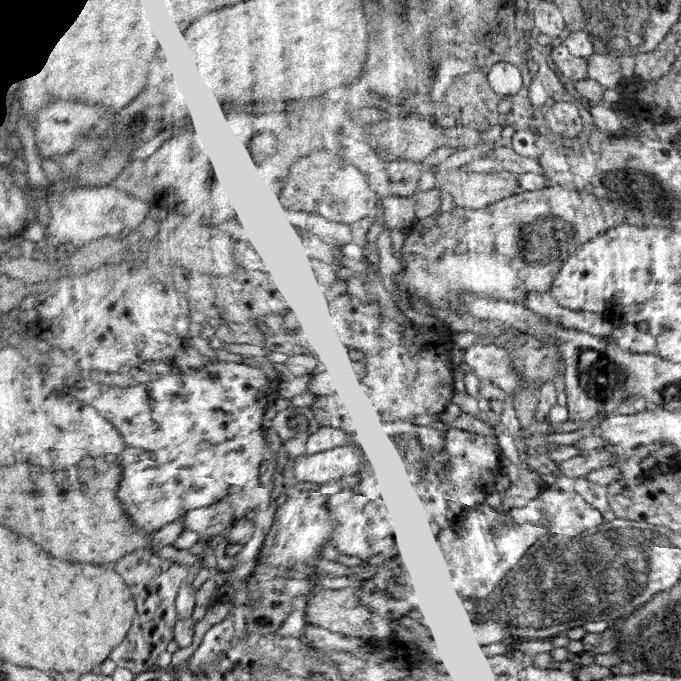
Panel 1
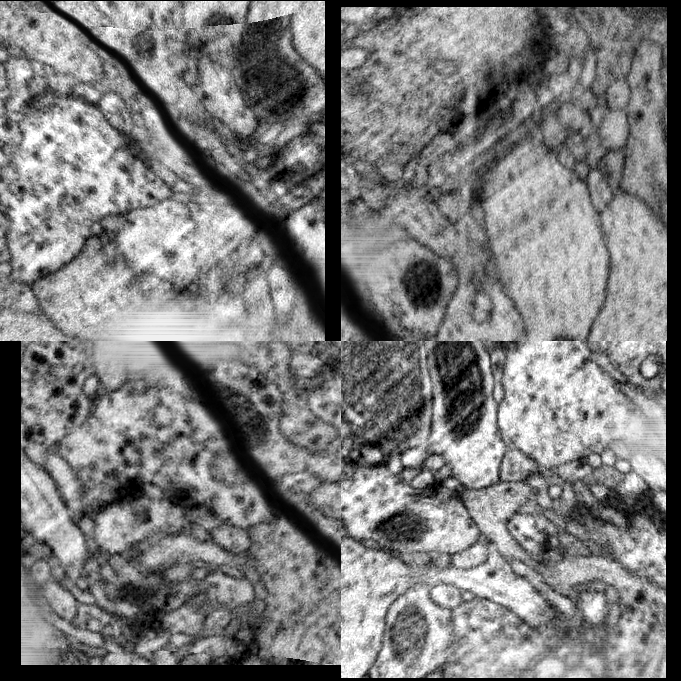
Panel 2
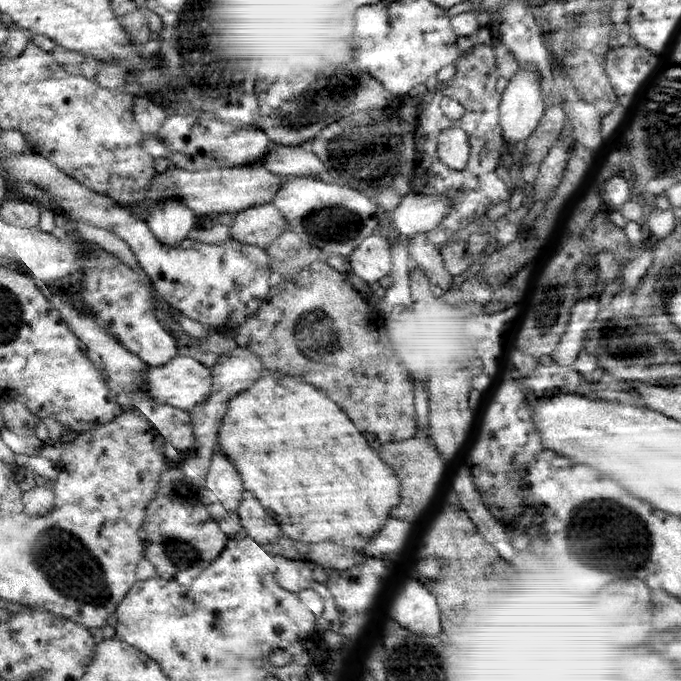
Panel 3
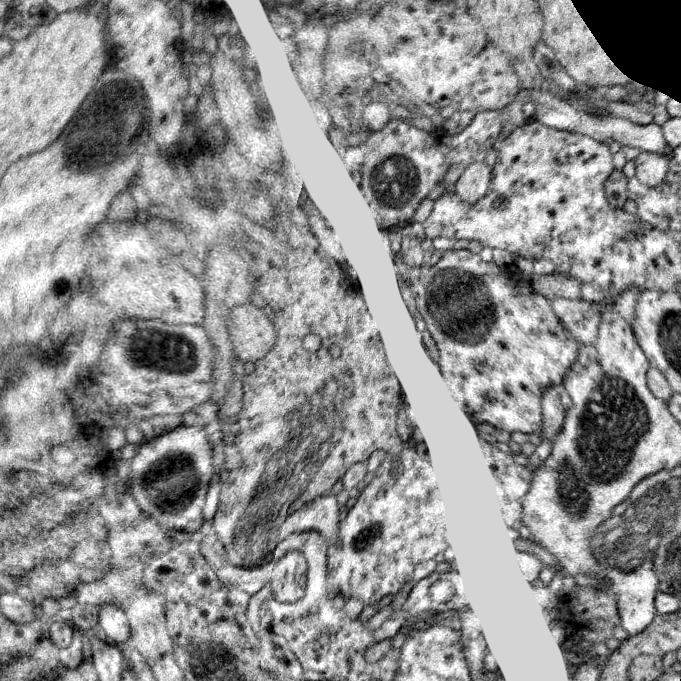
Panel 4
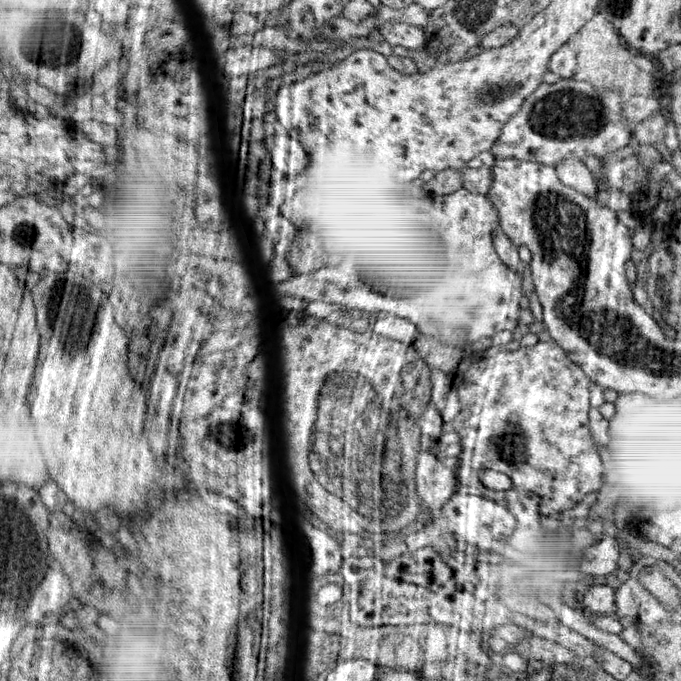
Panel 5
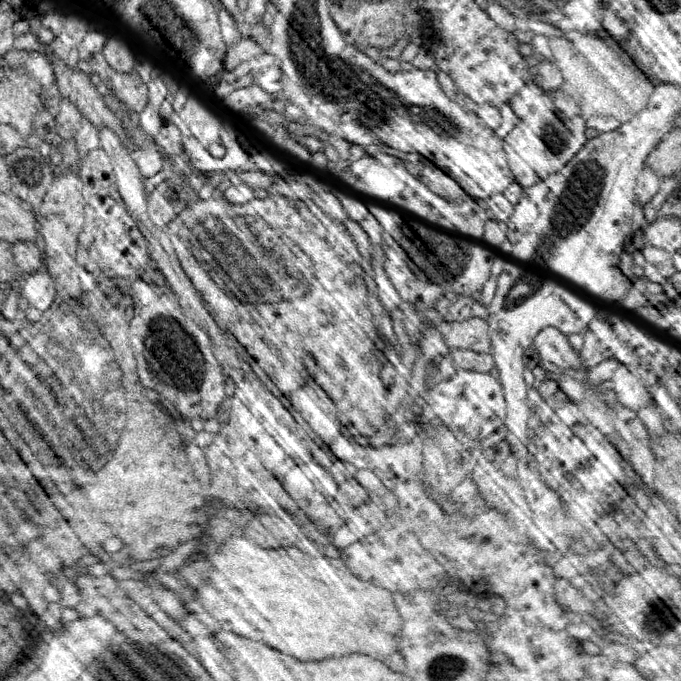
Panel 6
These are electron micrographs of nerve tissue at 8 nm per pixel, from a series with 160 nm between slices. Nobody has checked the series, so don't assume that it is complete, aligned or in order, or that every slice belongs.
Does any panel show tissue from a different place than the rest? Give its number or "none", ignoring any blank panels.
3

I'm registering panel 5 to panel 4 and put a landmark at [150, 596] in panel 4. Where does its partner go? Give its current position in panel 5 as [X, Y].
[369, 623]

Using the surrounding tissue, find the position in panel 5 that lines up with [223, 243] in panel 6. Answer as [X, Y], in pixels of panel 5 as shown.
[367, 470]

